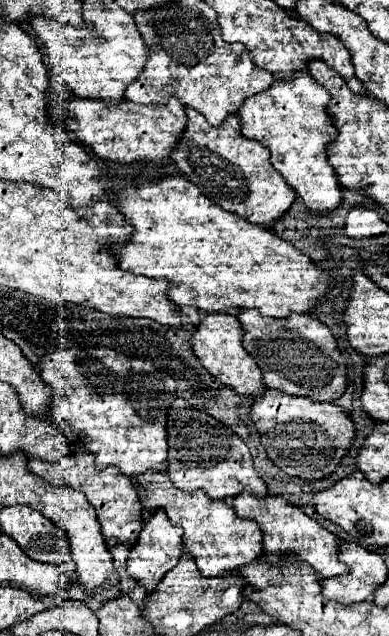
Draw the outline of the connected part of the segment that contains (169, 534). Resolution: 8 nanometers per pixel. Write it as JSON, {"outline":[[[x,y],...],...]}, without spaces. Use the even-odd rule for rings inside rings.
{"outline":[[[157,507],[149,513],[147,519],[143,519],[143,529],[141,529],[141,535],[137,539],[137,543],[133,545],[131,553],[129,553],[129,559],[127,559],[127,573],[137,579],[139,583],[145,585],[145,591],[153,591],[153,587],[157,587],[159,579],[175,567],[177,559],[183,555],[183,531],[173,527],[167,519],[167,513]]]}

